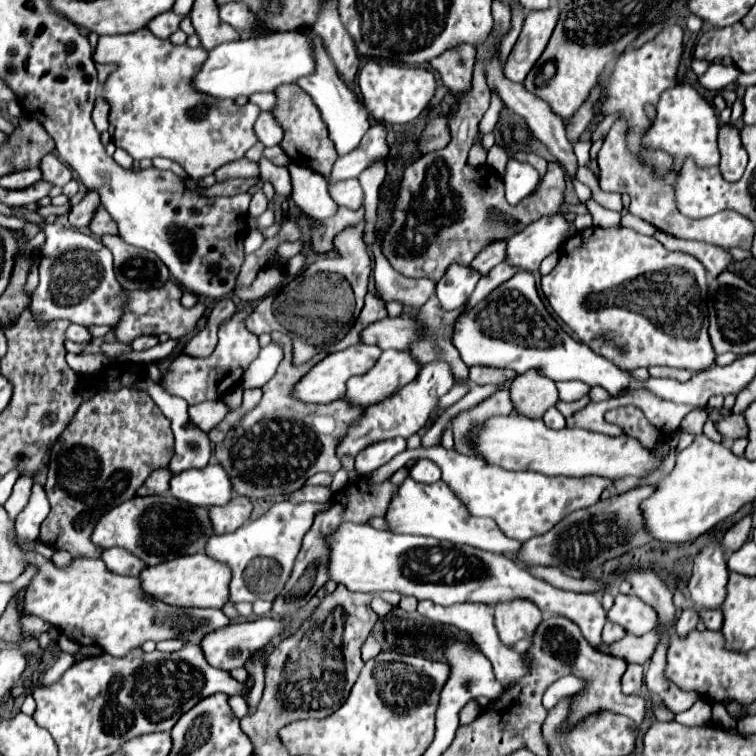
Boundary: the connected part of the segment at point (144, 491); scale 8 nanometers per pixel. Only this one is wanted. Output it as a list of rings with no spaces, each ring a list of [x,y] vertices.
[[[156,469],[148,475],[148,479],[144,481],[144,485],[138,489],[138,495],[158,495],[164,493],[168,489],[172,473],[168,469]]]

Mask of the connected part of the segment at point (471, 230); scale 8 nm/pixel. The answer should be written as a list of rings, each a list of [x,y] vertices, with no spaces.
[[[490,59],[476,61],[474,65],[474,79],[472,89],[458,101],[458,113],[450,117],[450,129],[452,129],[452,143],[442,149],[428,155],[422,155],[414,161],[414,165],[406,167],[406,175],[400,181],[400,189],[396,193],[396,201],[392,205],[392,225],[386,229],[382,237],[382,253],[390,261],[390,265],[396,271],[406,271],[408,277],[428,277],[432,281],[440,281],[440,277],[446,273],[446,269],[452,263],[468,265],[488,243],[494,241],[506,241],[518,231],[522,231],[528,223],[544,217],[544,215],[562,215],[568,223],[576,219],[576,213],[564,213],[564,169],[558,163],[548,163],[546,175],[540,179],[538,189],[524,197],[518,205],[510,205],[504,197],[504,183],[498,177],[496,171],[492,171],[488,165],[482,167],[470,167],[468,165],[468,151],[480,137],[480,121],[490,105],[490,87],[486,83],[486,67]]]

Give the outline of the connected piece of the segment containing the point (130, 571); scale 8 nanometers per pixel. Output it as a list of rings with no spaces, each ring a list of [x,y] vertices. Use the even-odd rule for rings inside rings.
[[[104,549],[100,559],[104,561],[104,565],[118,575],[132,575],[136,577],[146,565],[140,563],[140,559],[136,559],[136,555],[128,555],[128,551],[120,551],[120,549]]]

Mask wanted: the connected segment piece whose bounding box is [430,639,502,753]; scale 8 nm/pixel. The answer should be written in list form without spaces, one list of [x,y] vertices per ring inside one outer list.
[[[456,639],[452,641],[452,645],[448,645],[444,649],[444,659],[450,667],[450,675],[440,691],[440,701],[438,701],[438,709],[436,709],[436,737],[430,745],[430,753],[444,753],[446,747],[452,743],[454,733],[458,729],[458,719],[456,719],[456,711],[460,711],[470,699],[474,697],[488,697],[488,699],[496,699],[502,693],[502,686],[496,680],[492,666],[487,657],[472,643],[464,641],[464,639]]]

